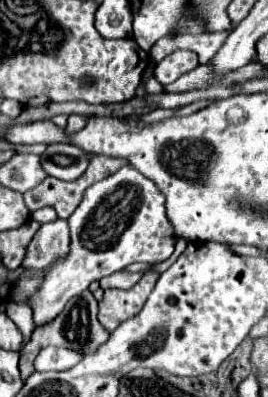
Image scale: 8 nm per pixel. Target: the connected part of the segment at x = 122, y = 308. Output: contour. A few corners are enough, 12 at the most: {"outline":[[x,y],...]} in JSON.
{"outline":[[146,270],[128,290],[104,290],[98,320],[108,332],[138,314],[160,274]]}

